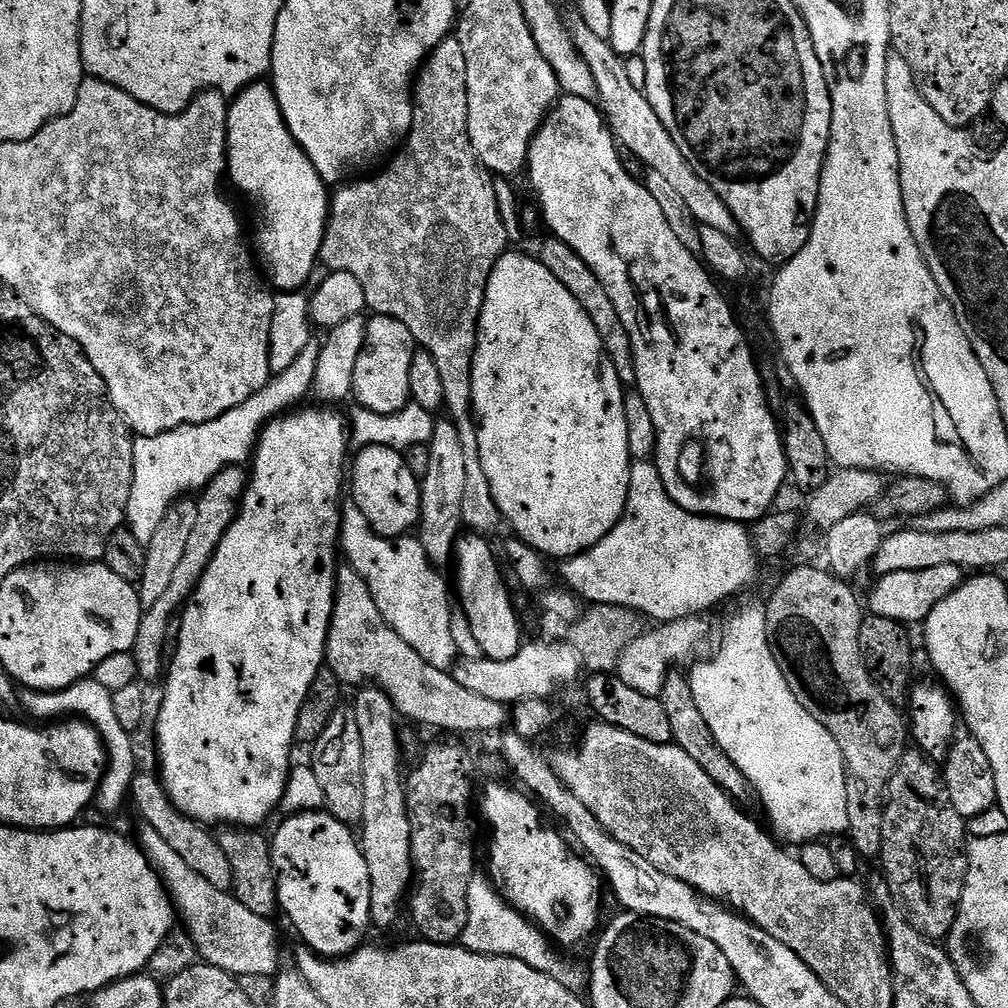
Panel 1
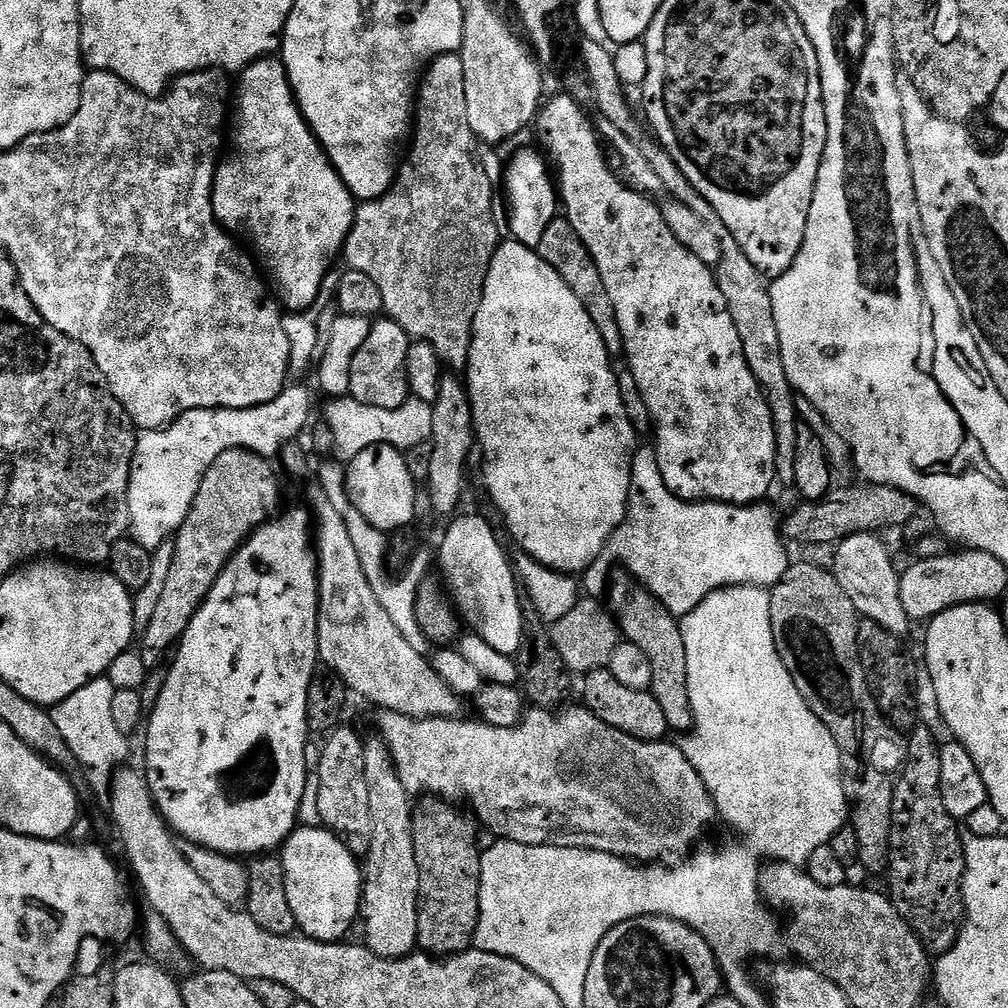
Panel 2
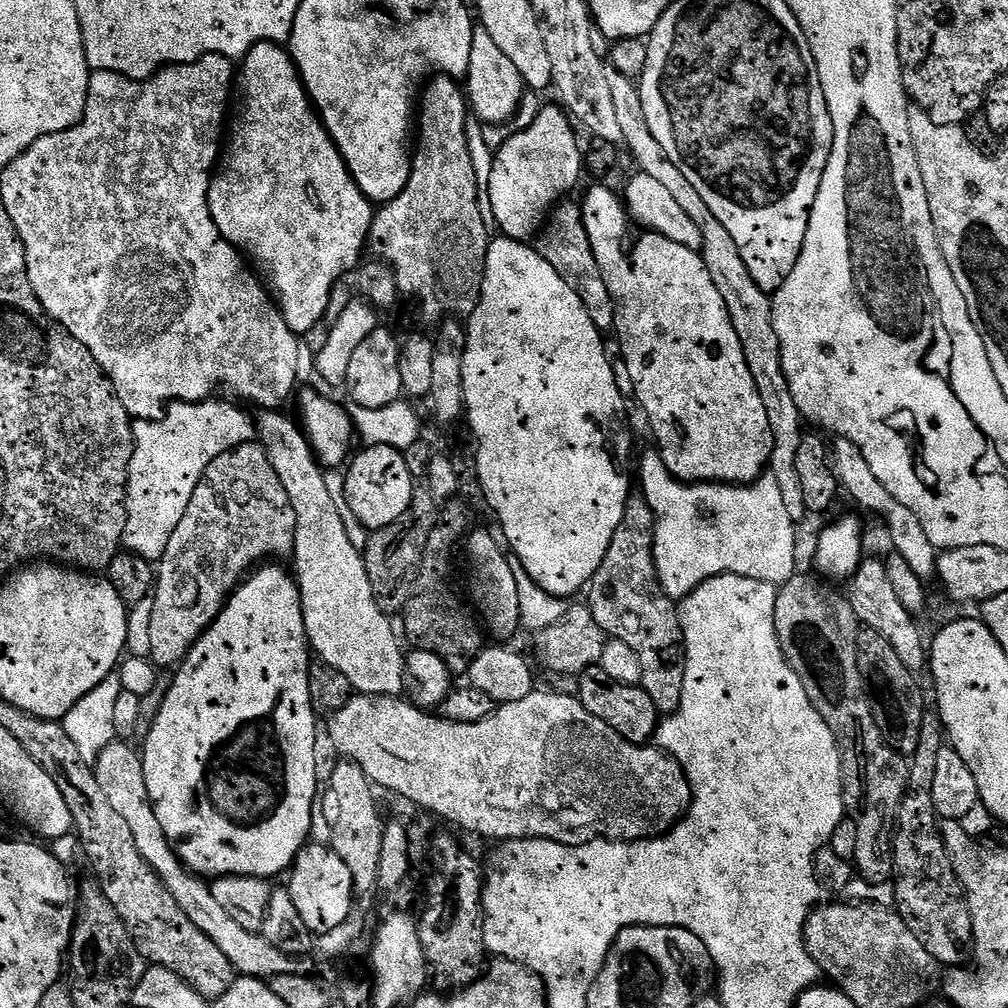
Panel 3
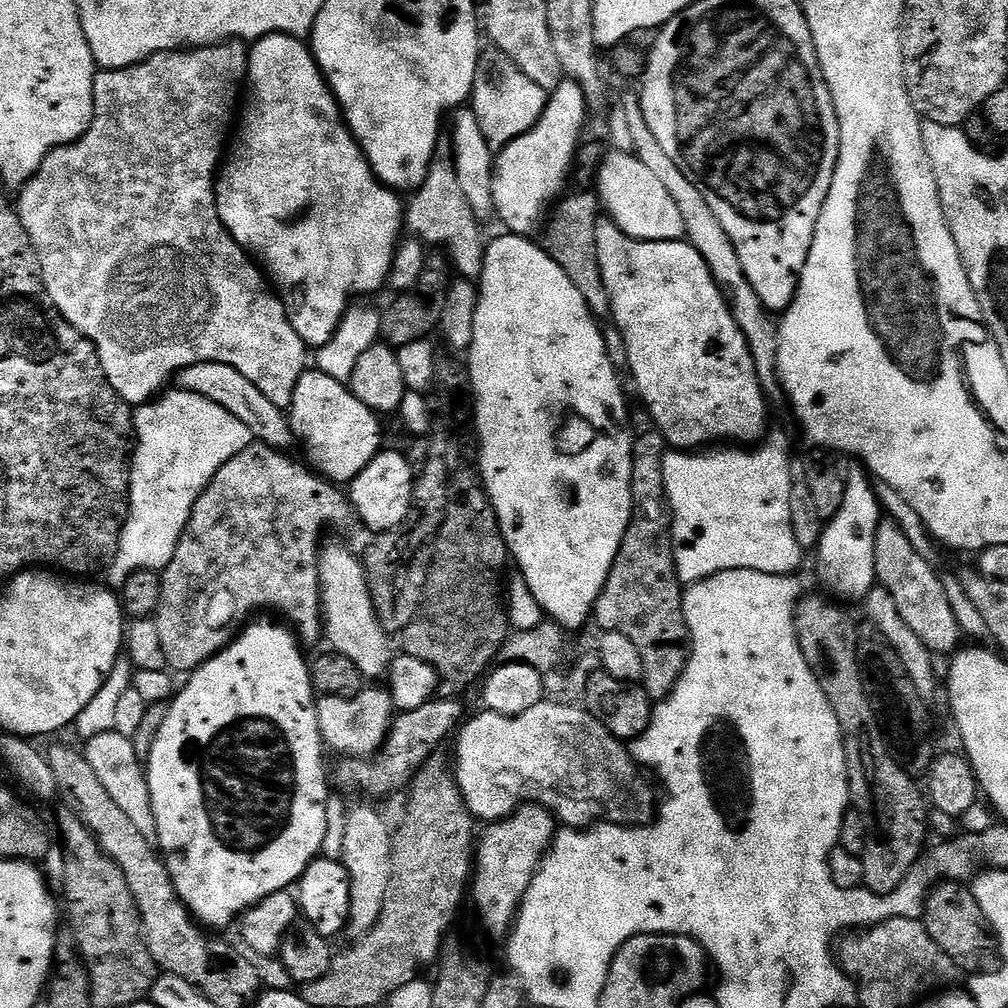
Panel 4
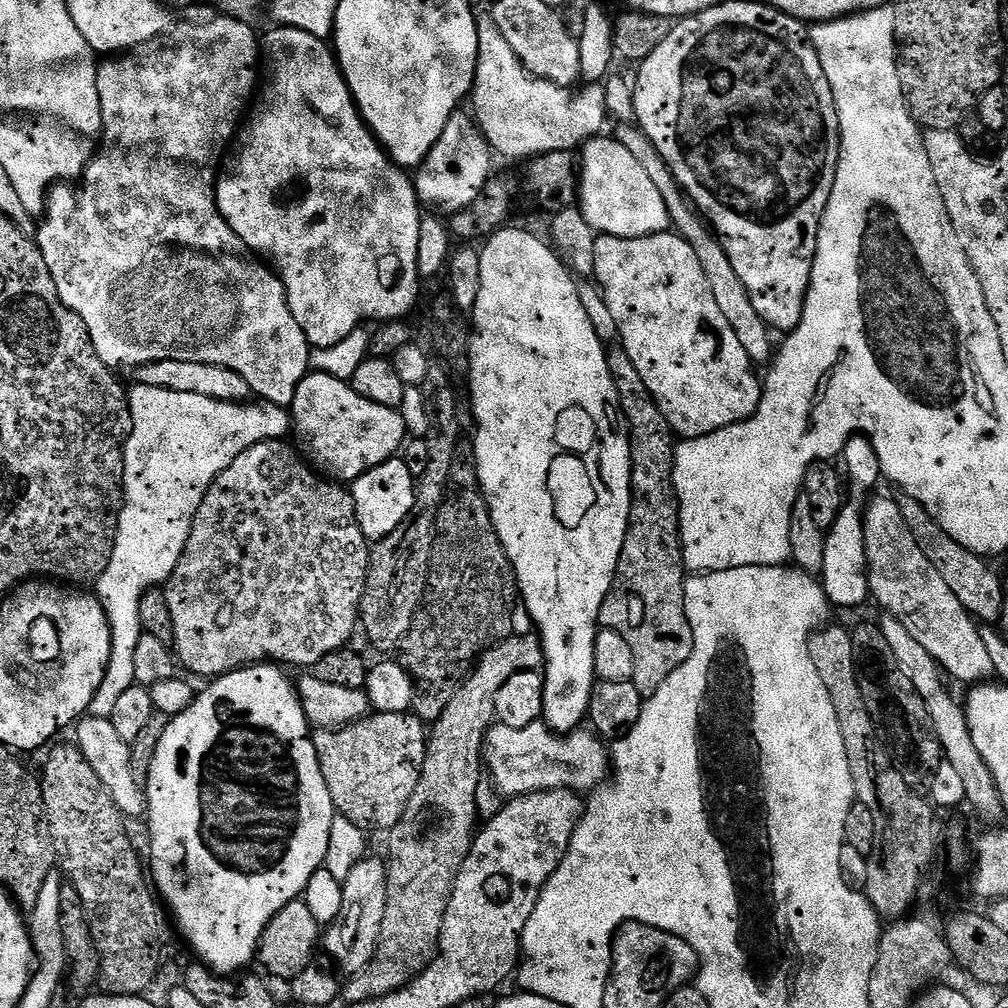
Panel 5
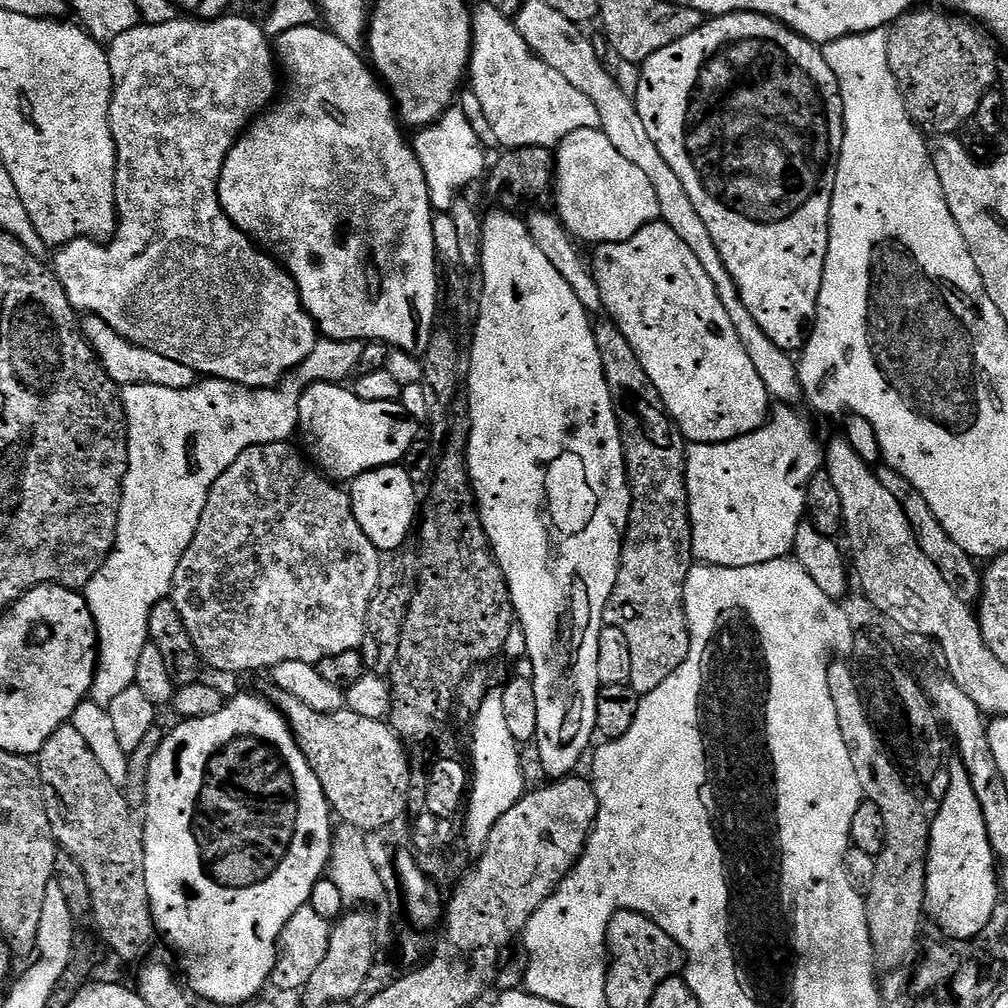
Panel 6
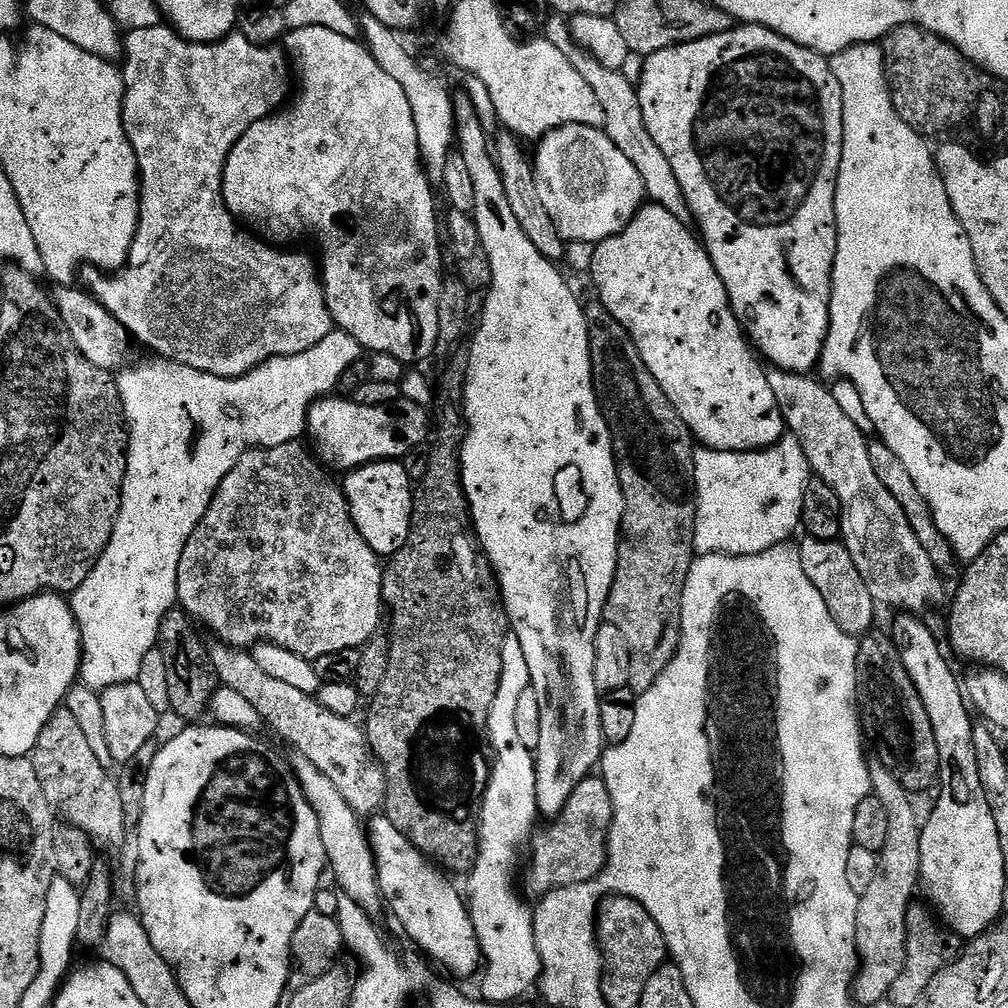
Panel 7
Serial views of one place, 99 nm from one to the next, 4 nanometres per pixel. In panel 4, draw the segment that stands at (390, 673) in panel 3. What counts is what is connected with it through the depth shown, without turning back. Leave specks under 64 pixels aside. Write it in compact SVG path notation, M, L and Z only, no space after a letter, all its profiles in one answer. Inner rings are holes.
M198 362L194 366L186 366L181 372L176 373L174 384L181 392L198 394L202 398L210 398L218 406L230 410L238 422L246 422L246 430L250 430L253 441L267 446L267 448L279 448L288 450L294 444L292 434L292 422L289 413L285 409L274 406L250 378L238 374L234 366L226 366L222 362ZM325 543L320 549L320 611L322 632L332 643L331 651L350 658L369 681L379 681L390 663L390 636L376 617L361 557L340 544Z

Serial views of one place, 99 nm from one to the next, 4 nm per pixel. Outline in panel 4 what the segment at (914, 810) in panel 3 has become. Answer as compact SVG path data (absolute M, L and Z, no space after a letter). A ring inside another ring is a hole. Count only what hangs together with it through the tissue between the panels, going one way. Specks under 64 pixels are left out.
M963 883L937 884L928 894L922 913L922 923L930 938L934 938L937 946L956 963L961 973L979 974L997 959L998 949L992 929L988 927L974 894Z

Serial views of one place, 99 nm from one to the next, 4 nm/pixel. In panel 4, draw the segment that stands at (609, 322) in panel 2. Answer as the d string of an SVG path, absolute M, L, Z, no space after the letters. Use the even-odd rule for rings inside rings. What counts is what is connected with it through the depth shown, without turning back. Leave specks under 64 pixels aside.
M580 190L578 194L565 195L553 209L545 230L542 247L548 256L554 258L558 266L566 270L570 282L585 298L592 315L607 317L611 313L609 294L602 281L601 267L598 266L597 223L600 218L599 195L590 190Z

